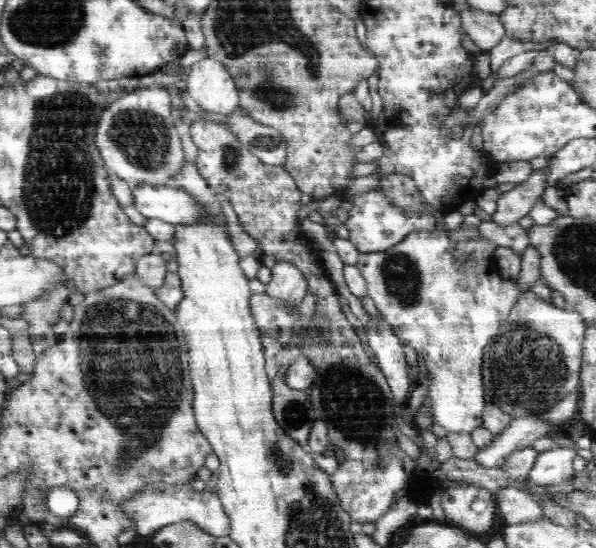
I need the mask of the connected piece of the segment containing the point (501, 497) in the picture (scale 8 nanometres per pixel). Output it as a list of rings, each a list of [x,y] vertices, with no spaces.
[[[513,486],[500,488],[494,493],[494,497],[507,524],[520,524],[546,517],[540,501],[535,496]]]

